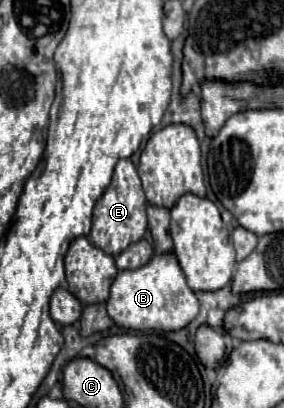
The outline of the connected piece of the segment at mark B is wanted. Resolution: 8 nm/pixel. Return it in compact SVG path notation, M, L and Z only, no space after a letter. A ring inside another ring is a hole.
M155 254L145 266L137 270L121 270L115 276L107 312L117 326L127 330L177 332L199 314L199 302L195 292L187 286L177 258L173 254Z

